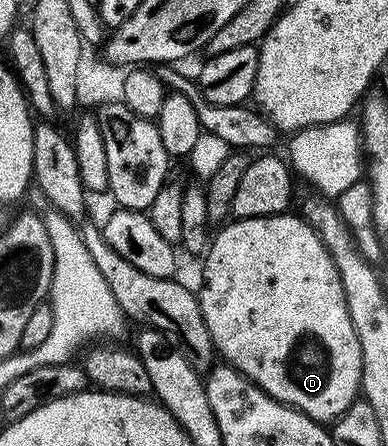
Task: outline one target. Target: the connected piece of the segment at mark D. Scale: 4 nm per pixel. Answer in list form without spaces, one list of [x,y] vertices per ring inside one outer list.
[[[285,213],[283,215],[267,215],[266,217],[254,217],[253,219],[236,219],[235,221],[228,221],[223,224],[224,227],[220,232],[213,234],[210,239],[210,246],[203,256],[204,262],[204,284],[198,287],[198,298],[200,301],[200,308],[202,309],[202,317],[206,321],[206,329],[212,338],[212,346],[218,352],[219,358],[225,363],[231,363],[237,371],[240,371],[246,378],[251,379],[253,383],[257,383],[263,391],[270,397],[274,397],[280,403],[285,403],[287,407],[298,409],[306,417],[310,417],[316,423],[325,425],[331,424],[333,421],[340,418],[346,413],[346,409],[350,409],[350,405],[356,402],[358,396],[361,394],[362,388],[360,386],[360,378],[362,377],[362,349],[358,341],[358,333],[354,333],[354,321],[350,321],[350,309],[346,305],[346,297],[342,289],[342,281],[338,277],[338,269],[334,265],[334,261],[330,257],[330,253],[326,249],[326,245],[322,245],[322,241],[318,237],[318,233],[311,227],[307,221],[299,214],[292,215],[293,213]]]

